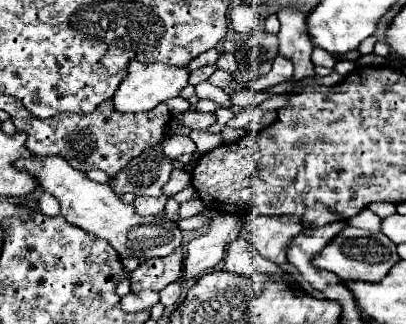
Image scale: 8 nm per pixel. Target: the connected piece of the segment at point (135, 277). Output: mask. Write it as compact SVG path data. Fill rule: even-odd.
M175 249L167 257L147 259L131 273L131 293L139 293L143 289L163 291L169 283L181 277L181 263L183 263L181 249Z

